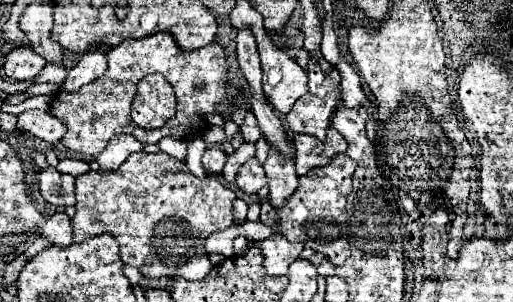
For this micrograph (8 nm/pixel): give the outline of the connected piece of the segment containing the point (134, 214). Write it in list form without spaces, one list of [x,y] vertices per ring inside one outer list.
[[[134,153],[130,155],[130,159],[126,159],[118,169],[114,171],[88,171],[84,175],[78,175],[76,177],[76,215],[72,217],[72,235],[74,235],[74,243],[82,243],[94,235],[98,235],[100,231],[106,231],[110,233],[118,245],[120,245],[120,257],[126,265],[132,265],[136,267],[144,277],[184,277],[188,281],[200,281],[208,275],[208,271],[212,269],[212,263],[208,261],[208,255],[204,251],[204,237],[194,237],[194,235],[210,235],[211,233],[223,231],[234,223],[234,217],[232,217],[232,201],[236,199],[236,193],[232,189],[228,189],[220,179],[208,175],[206,179],[198,179],[190,173],[186,161],[178,161],[178,159],[172,159],[168,157],[166,153],[154,153],[154,155],[148,155],[148,153]]]

